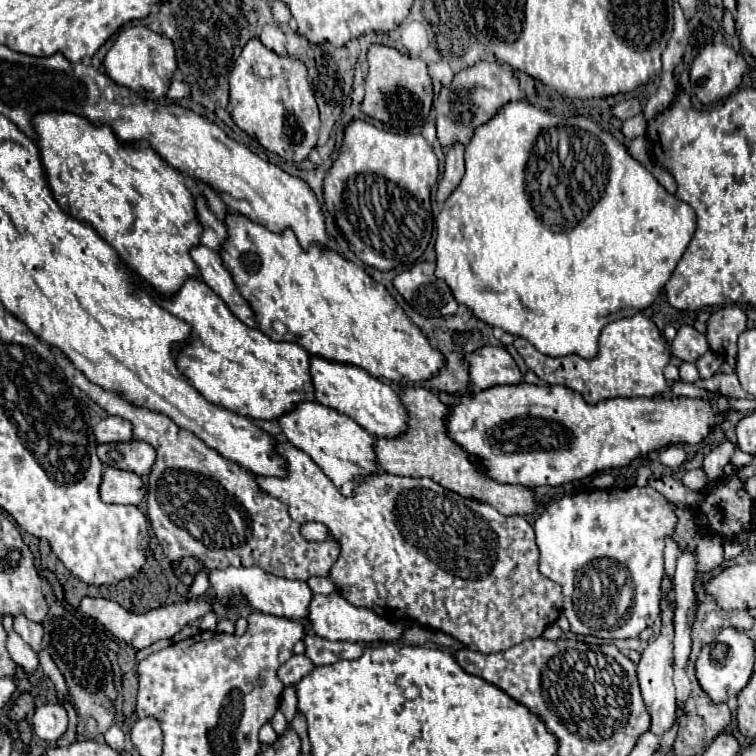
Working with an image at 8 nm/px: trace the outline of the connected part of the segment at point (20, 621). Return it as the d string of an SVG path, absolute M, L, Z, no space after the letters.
M18 616L18 618L14 618L14 630L24 638L24 642L34 652L40 652L40 648L42 648L42 626L40 624L34 624L34 622Z

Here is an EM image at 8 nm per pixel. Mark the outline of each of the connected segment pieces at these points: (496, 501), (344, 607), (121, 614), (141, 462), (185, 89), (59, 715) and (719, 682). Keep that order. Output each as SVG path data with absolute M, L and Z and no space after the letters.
M406 386L400 392L400 400L408 412L408 428L396 438L376 438L374 452L378 468L398 476L428 476L440 486L464 498L474 498L494 506L504 516L512 514L526 516L534 512L536 506L530 488L514 484L498 484L492 478L486 478L482 472L474 468L474 464L468 460L468 454L446 436L444 426L450 408L444 402L440 402L436 394L432 394L422 386Z
M332 592L328 596L314 594L312 602L308 606L306 622L316 636L322 636L326 640L344 640L344 642L374 642L374 640L394 642L402 636L402 632L406 628L404 624L392 624L392 622L376 616L372 610L362 610L362 608L352 606L338 592Z
M84 598L82 600L82 610L88 616L96 618L100 624L104 624L116 638L124 640L126 644L132 644L136 650L142 650L142 648L148 648L150 644L154 644L158 640L172 638L186 624L192 624L194 620L200 620L206 612L210 612L212 606L204 598L190 598L190 600L180 600L176 604L150 610L146 614L132 614L132 612L126 612L118 602L104 600L104 598Z
M142 440L112 442L98 446L98 458L104 466L114 466L120 470L130 470L138 476L150 474L156 460L156 450Z
M174 80L174 82L172 82L172 86L170 86L170 90L168 90L168 98L172 98L172 100L180 100L180 98L186 98L186 96L190 94L190 90L192 90L192 86L190 86L188 82L180 82L180 80Z
M42 704L34 714L34 732L46 740L56 742L68 728L68 714L60 704Z
M724 628L710 644L702 646L694 668L698 684L702 686L710 702L726 702L730 696L738 696L744 690L750 680L750 674L754 672L754 642L734 628Z

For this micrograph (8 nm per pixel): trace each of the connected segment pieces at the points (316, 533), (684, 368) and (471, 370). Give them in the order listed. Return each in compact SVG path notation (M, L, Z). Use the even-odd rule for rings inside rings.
M304 522L300 532L310 542L322 542L322 540L330 538L330 530L322 522Z
M682 362L680 364L680 380L684 380L684 382L698 382L700 376L698 376L696 366L690 364L690 362Z
M482 346L464 358L472 388L484 390L496 384L518 384L522 374L512 356L502 346Z

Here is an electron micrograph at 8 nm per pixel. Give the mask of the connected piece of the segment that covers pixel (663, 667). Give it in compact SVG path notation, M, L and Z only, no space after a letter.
M664 574L662 578L662 600L660 600L660 614L662 614L662 630L658 636L654 636L648 644L648 648L642 652L642 660L638 664L638 682L640 682L640 690L642 690L642 698L644 698L644 704L648 708L648 714L652 718L652 726L650 726L650 732L662 736L666 734L672 724L674 724L674 718L676 718L676 690L674 690L674 682L672 682L672 674L674 674L674 626L672 626L672 620L674 620L674 608L670 602L666 602L666 594L672 590L672 580Z

